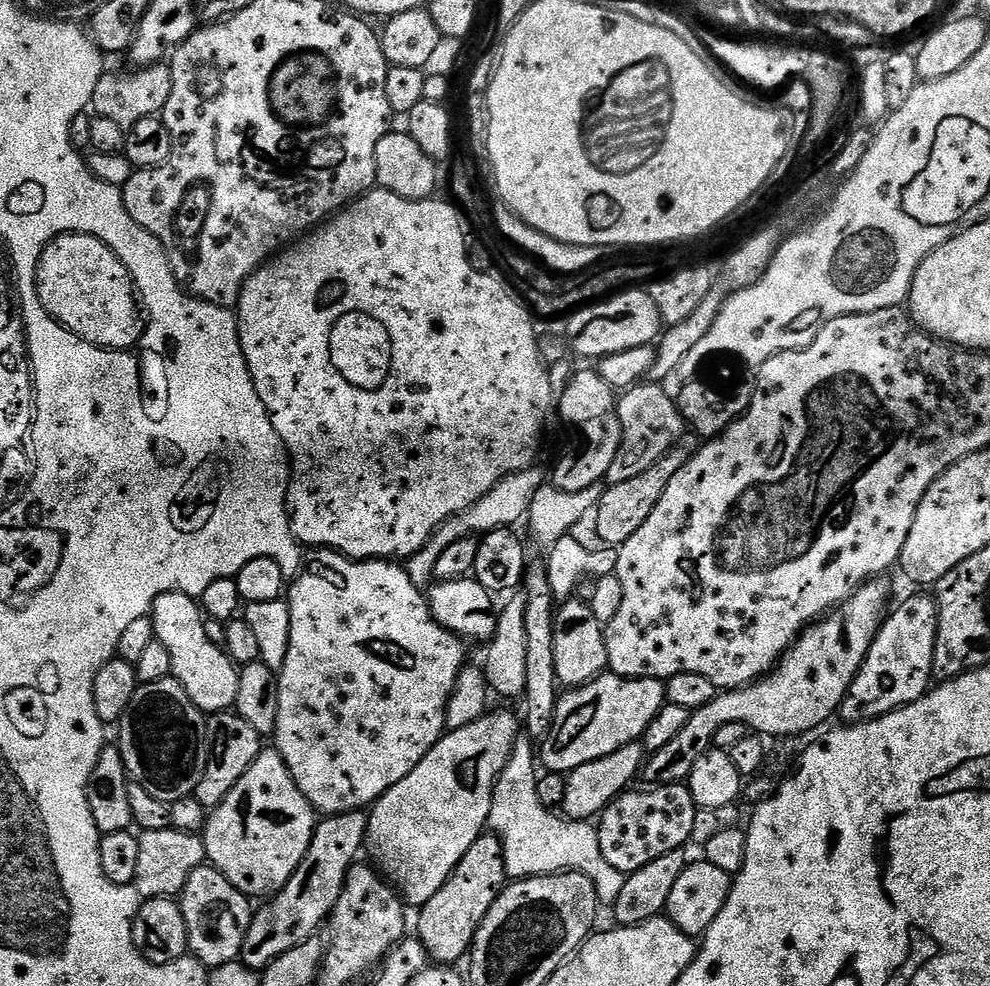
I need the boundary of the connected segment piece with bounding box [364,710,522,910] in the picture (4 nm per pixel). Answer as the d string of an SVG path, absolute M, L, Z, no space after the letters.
M489 710L484 715L478 717L474 722L470 722L470 726L462 726L462 730L448 730L440 737L440 741L436 743L430 750L430 754L426 754L426 758L422 758L422 762L418 762L418 766L414 766L414 770L410 770L410 774L406 774L406 778L402 778L402 782L398 782L394 786L390 786L390 790L386 790L386 794L382 794L375 804L371 805L370 811L367 813L368 828L364 831L364 848L366 849L367 859L382 873L383 879L392 885L393 889L398 893L401 900L409 909L419 910L423 908L426 902L430 902L430 898L434 898L434 894L438 894L438 890L442 890L442 886L450 878L450 874L458 866L458 862L462 862L462 858L466 854L466 850L470 850L470 846L474 846L474 842L479 836L485 835L488 828L488 815L492 809L492 795L498 787L500 775L504 772L504 767L508 764L508 759L512 756L512 751L516 748L516 735L521 735L522 724L512 712L495 712Z

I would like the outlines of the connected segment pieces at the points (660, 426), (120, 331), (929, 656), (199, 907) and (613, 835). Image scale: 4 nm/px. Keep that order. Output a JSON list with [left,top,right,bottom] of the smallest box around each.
[[604,382,682,484],[36,233,148,355],[839,595,938,725],[178,866,254,970],[598,783,698,874]]

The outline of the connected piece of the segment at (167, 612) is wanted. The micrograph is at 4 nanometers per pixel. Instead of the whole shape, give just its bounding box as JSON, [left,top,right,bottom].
[150,592,240,714]

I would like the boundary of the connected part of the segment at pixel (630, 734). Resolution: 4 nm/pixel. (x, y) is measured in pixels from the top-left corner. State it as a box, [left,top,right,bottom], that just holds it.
[538,674,665,774]

